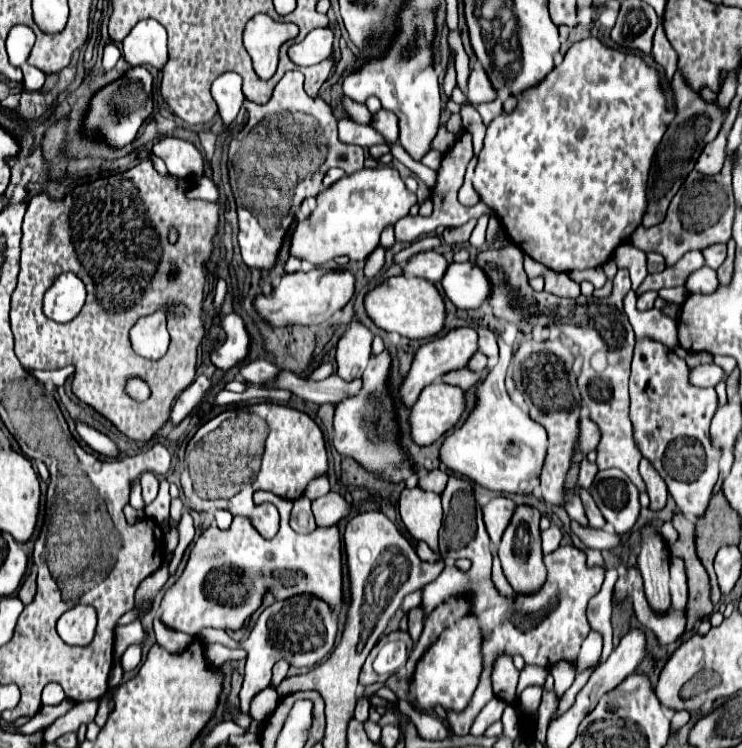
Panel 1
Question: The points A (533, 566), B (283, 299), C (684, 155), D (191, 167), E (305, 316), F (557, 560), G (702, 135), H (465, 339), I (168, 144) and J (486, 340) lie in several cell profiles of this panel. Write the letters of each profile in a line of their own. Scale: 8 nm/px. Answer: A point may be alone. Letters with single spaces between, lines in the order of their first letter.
A
B E
C G
D I
F
H
J

